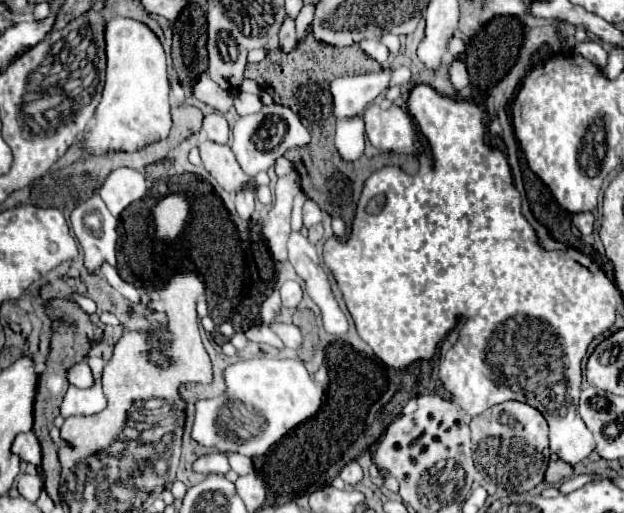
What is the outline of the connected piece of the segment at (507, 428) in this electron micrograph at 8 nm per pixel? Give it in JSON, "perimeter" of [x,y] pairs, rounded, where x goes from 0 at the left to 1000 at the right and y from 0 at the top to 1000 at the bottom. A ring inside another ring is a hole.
{"perimeter":[[[806,784],[755,819],[755,854],[764,916],[816,963],[841,963],[870,940],[880,904],[877,823],[864,799],[841,784]]]}

